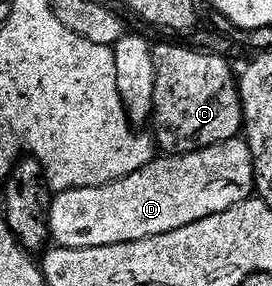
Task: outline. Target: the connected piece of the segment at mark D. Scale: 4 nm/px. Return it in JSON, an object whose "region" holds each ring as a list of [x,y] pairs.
{"region":[[[236,138],[226,140],[220,144],[214,144],[208,148],[202,148],[196,152],[185,152],[182,154],[163,154],[151,161],[141,170],[129,174],[120,180],[114,180],[108,184],[88,184],[85,188],[76,188],[72,186],[69,190],[58,193],[52,199],[51,213],[49,214],[49,226],[51,227],[52,241],[60,248],[88,248],[89,246],[117,246],[121,242],[137,242],[141,238],[149,238],[157,234],[169,234],[169,230],[181,230],[181,226],[189,226],[206,216],[221,214],[229,210],[229,206],[237,206],[241,202],[252,199],[255,192],[255,163],[253,154],[249,150],[246,139]]]}

